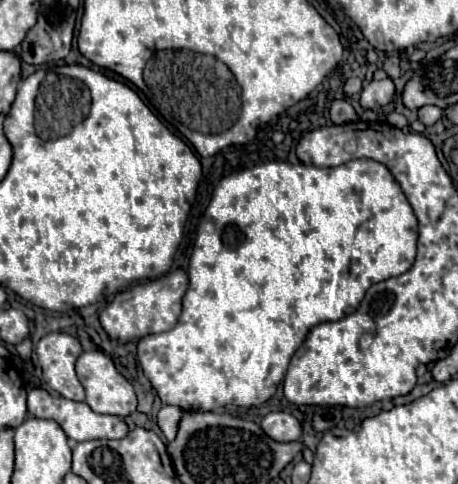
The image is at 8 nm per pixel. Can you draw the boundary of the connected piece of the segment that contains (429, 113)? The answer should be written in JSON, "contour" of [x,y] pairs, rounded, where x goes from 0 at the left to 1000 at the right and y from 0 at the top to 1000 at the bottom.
{"contour":[[[926,219],[917,231],[913,231],[913,244],[926,260],[943,260],[948,252],[956,252],[965,240],[965,227],[952,223],[952,219]]]}

